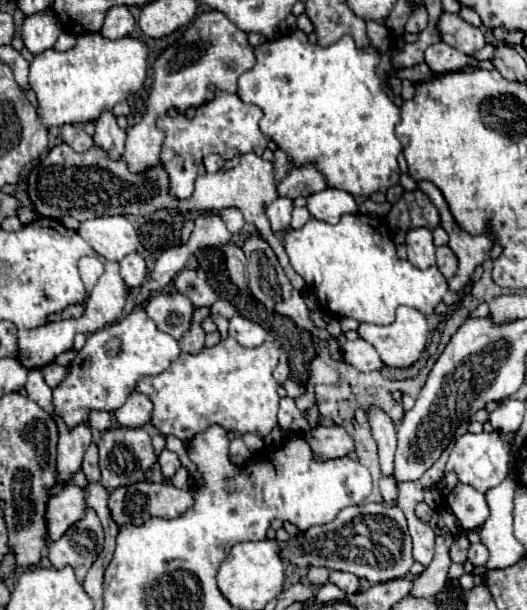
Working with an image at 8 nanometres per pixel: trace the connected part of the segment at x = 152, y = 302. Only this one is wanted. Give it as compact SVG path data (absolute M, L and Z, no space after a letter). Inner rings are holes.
M178 290L154 294L146 304L146 314L160 332L174 336L176 340L188 330L192 318L192 302Z

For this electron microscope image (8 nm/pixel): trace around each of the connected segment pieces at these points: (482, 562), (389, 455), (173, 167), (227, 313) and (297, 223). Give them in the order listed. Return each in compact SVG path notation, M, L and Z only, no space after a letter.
M472 544L470 550L468 550L468 560L474 564L474 568L480 568L480 566L486 566L490 558L490 552L486 550L484 544Z
M370 404L366 408L366 418L372 430L372 438L378 444L378 456L380 456L380 466L382 466L382 474L392 474L394 470L394 450L396 450L396 430L394 424L390 420L390 416Z
M218 90L214 100L206 102L194 112L194 118L189 118L186 114L176 114L174 110L168 112L166 118L160 118L158 126L166 132L160 160L170 176L170 194L178 198L188 198L194 192L198 167L202 164L203 157L210 152L220 154L222 158L234 158L246 152L262 156L262 152L266 150L266 140L258 128L260 118L262 110L258 110L258 106L244 104L236 94Z
M218 299L212 306L211 306L211 312L220 314L222 316L224 316L227 319L232 318L232 316L234 316L236 314L236 310L234 308L234 306L226 301L226 300L222 300L222 299Z
M294 208L294 212L292 212L292 226L294 228L302 228L310 218L312 216L310 216L310 212L306 208Z

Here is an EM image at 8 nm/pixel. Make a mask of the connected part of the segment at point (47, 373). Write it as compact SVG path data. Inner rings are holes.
M52 362L52 364L46 364L46 366L44 366L44 382L46 382L52 390L60 386L60 382L66 378L66 374L68 374L68 368L58 366L56 362Z

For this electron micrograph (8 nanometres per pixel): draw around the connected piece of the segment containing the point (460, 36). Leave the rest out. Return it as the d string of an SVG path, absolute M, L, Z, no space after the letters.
M442 12L442 16L436 22L436 30L440 32L440 38L448 46L452 46L464 54L472 54L472 52L484 48L484 44L486 44L482 32L478 28L474 28L472 24L464 22L460 18L460 14Z

